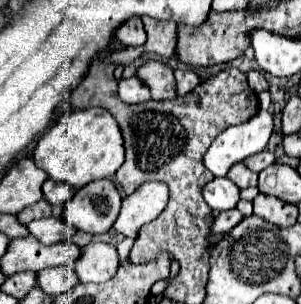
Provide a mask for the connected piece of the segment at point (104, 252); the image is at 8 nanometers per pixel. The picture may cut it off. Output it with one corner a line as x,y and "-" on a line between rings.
106,242
88,244
76,260
76,274
80,282
106,282
118,270
116,246

